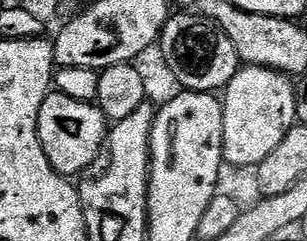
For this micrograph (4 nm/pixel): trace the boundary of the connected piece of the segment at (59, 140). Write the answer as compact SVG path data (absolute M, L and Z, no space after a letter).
M48 93L45 104L41 104L39 117L39 139L49 164L58 174L76 176L87 170L95 161L100 161L105 150L109 123L95 102L69 100L69 96Z

